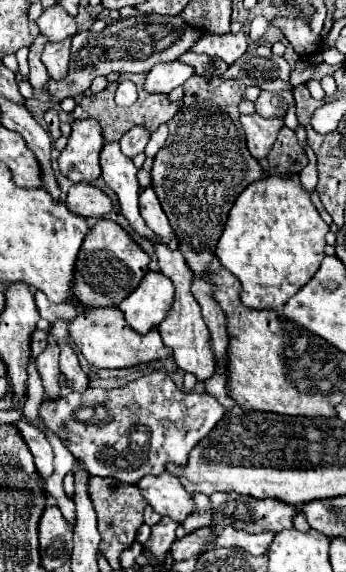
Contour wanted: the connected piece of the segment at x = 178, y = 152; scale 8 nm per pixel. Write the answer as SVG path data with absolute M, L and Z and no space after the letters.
M219 57L211 59L211 75L191 75L185 85L183 105L177 115L167 123L169 137L163 151L155 155L151 179L153 189L167 213L179 249L193 271L191 291L201 305L203 321L211 333L211 351L215 353L217 367L227 371L227 323L219 303L213 297L213 283L205 281L211 259L215 257L215 245L223 233L229 211L239 197L239 193L253 181L263 177L261 165L249 155L245 145L245 131L239 123L239 101L243 99L243 89L235 79L223 79L227 63Z

